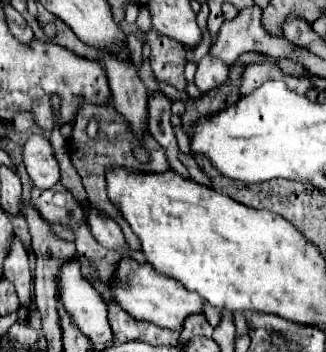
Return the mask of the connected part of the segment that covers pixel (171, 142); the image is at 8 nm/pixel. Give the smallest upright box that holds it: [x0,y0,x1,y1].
[148,92,188,176]

